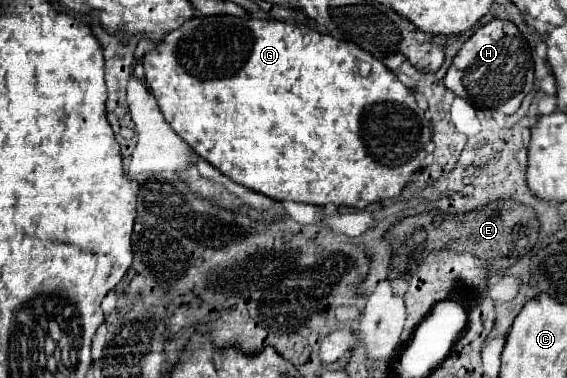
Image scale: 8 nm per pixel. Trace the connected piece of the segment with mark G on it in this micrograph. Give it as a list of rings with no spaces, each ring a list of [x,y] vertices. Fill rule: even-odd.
[[[195,16],[187,20],[175,32],[169,32],[151,52],[143,56],[145,80],[153,90],[153,96],[165,116],[167,124],[209,164],[213,164],[219,172],[223,172],[233,182],[261,192],[273,200],[285,202],[303,202],[303,204],[335,204],[335,206],[351,206],[363,210],[373,202],[381,202],[387,198],[397,198],[403,188],[411,182],[411,176],[417,174],[427,156],[427,146],[431,144],[431,126],[425,116],[425,110],[419,108],[415,100],[415,92],[407,88],[381,60],[373,58],[367,50],[357,46],[355,42],[337,40],[331,34],[319,32],[303,32],[297,24],[287,24],[279,20],[257,20],[257,18],[233,18],[233,16]],[[361,62],[371,64],[369,76],[359,72]]]

